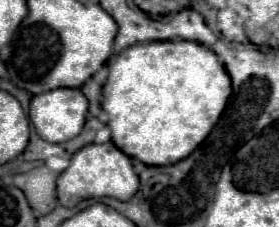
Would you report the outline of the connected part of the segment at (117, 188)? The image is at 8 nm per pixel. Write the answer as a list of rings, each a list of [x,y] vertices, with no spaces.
[[[113,142],[105,144],[87,144],[77,150],[71,158],[71,166],[61,172],[57,180],[57,196],[61,204],[75,206],[75,198],[101,198],[113,196],[121,202],[127,202],[139,190],[139,176],[133,170],[131,158],[123,154]]]

